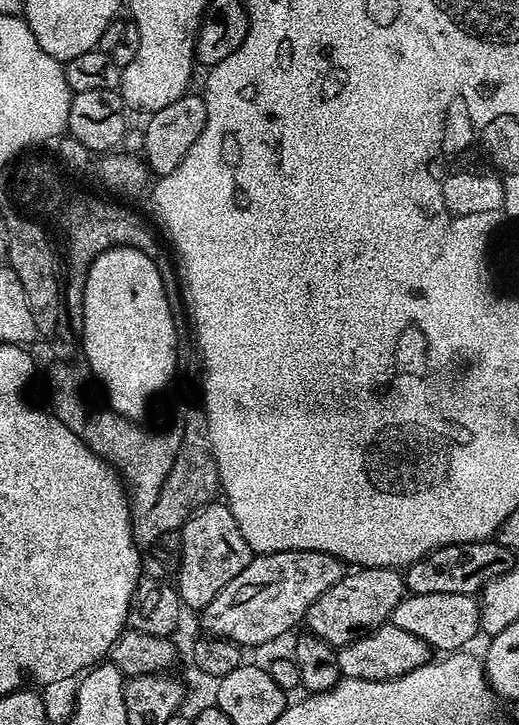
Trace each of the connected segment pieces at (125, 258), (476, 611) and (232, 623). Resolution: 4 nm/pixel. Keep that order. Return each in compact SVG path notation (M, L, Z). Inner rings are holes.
M112 248L98 254L86 278L84 356L99 387L108 391L107 407L116 413L145 411L149 405L144 396L156 384L164 384L164 376L175 377L178 372L172 304L158 265L142 250Z
M408 594L394 606L390 622L406 630L406 634L422 638L429 649L440 651L437 653L455 654L467 649L467 644L480 632L480 601L466 594Z
M269 552L253 555L252 561L202 610L200 624L210 636L232 640L241 649L256 648L284 636L308 615L310 606L346 574L339 556L325 552Z

